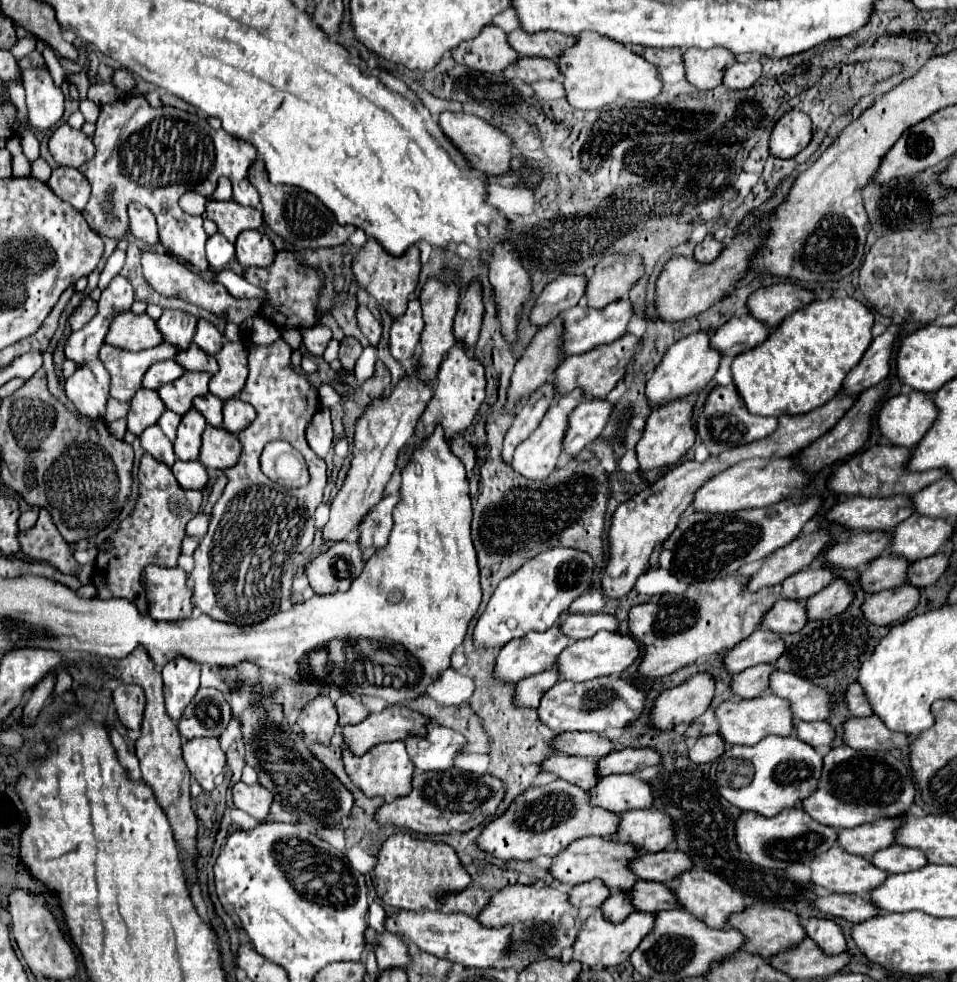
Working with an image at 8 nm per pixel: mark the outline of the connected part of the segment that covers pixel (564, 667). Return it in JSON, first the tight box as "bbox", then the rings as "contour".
{"bbox":[554,631,638,683],"contour":[[[598,631],[594,637],[590,639],[582,639],[582,641],[574,641],[570,643],[560,655],[558,661],[554,663],[558,673],[566,679],[566,681],[574,681],[574,683],[582,683],[582,681],[592,681],[596,677],[604,677],[604,675],[612,675],[612,673],[622,673],[628,665],[634,663],[634,659],[638,657],[638,643],[626,635],[618,635],[618,633],[610,633],[610,631]]]}

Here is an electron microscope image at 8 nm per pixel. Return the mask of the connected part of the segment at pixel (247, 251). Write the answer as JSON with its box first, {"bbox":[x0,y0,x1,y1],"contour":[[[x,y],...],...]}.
{"bbox":[236,231,276,267],"contour":[[[242,231],[236,239],[236,259],[242,267],[268,267],[276,257],[276,249],[266,233]]]}

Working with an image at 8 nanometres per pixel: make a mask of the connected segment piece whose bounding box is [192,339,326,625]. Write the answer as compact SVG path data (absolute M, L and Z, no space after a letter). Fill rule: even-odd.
M248 339L246 343L250 347L250 375L238 397L250 403L258 415L252 425L238 433L242 443L238 463L226 471L218 471L228 477L228 485L212 509L208 533L194 551L196 567L192 571L196 583L194 605L216 621L236 625L262 621L278 609L278 595L282 599L290 597L294 559L300 557L314 539L314 511L322 503L326 487L326 463L304 439L304 429L320 407L316 389L310 387L304 375L292 369L292 349L284 339L266 347L254 347ZM276 439L296 445L304 455L310 465L310 483L306 487L282 487L260 471L260 453L266 443ZM210 545L214 545L214 581L210 581Z

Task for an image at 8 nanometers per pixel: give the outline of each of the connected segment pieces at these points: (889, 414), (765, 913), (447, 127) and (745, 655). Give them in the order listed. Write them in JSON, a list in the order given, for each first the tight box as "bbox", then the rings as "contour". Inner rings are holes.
[{"bbox":[878,391,936,449],"contour":[[[904,391],[888,397],[878,413],[878,431],[892,445],[912,449],[936,419],[936,407],[930,393]]]},{"bbox":[728,903,806,959],"contour":[[[770,903],[748,905],[742,913],[734,913],[734,917],[730,917],[728,925],[738,929],[746,937],[746,945],[742,949],[748,951],[748,953],[760,955],[762,959],[768,959],[774,953],[780,953],[784,949],[790,949],[794,943],[798,943],[806,937],[806,931],[804,931],[804,927],[800,925],[800,919],[794,913],[784,911],[780,907],[774,907]]]},{"bbox":[438,113,512,175],"contour":[[[442,113],[438,117],[438,125],[448,137],[448,141],[464,155],[464,159],[470,163],[470,167],[488,173],[488,175],[502,175],[510,169],[510,157],[512,157],[512,141],[486,123],[484,119],[476,115],[466,115],[466,113]]]},{"bbox":[722,629,784,673],"contour":[[[756,629],[748,639],[740,641],[732,651],[726,653],[722,667],[728,673],[738,673],[740,669],[748,669],[760,663],[774,663],[784,653],[784,641],[778,633]],[[748,665],[748,667],[734,667]]]}]

